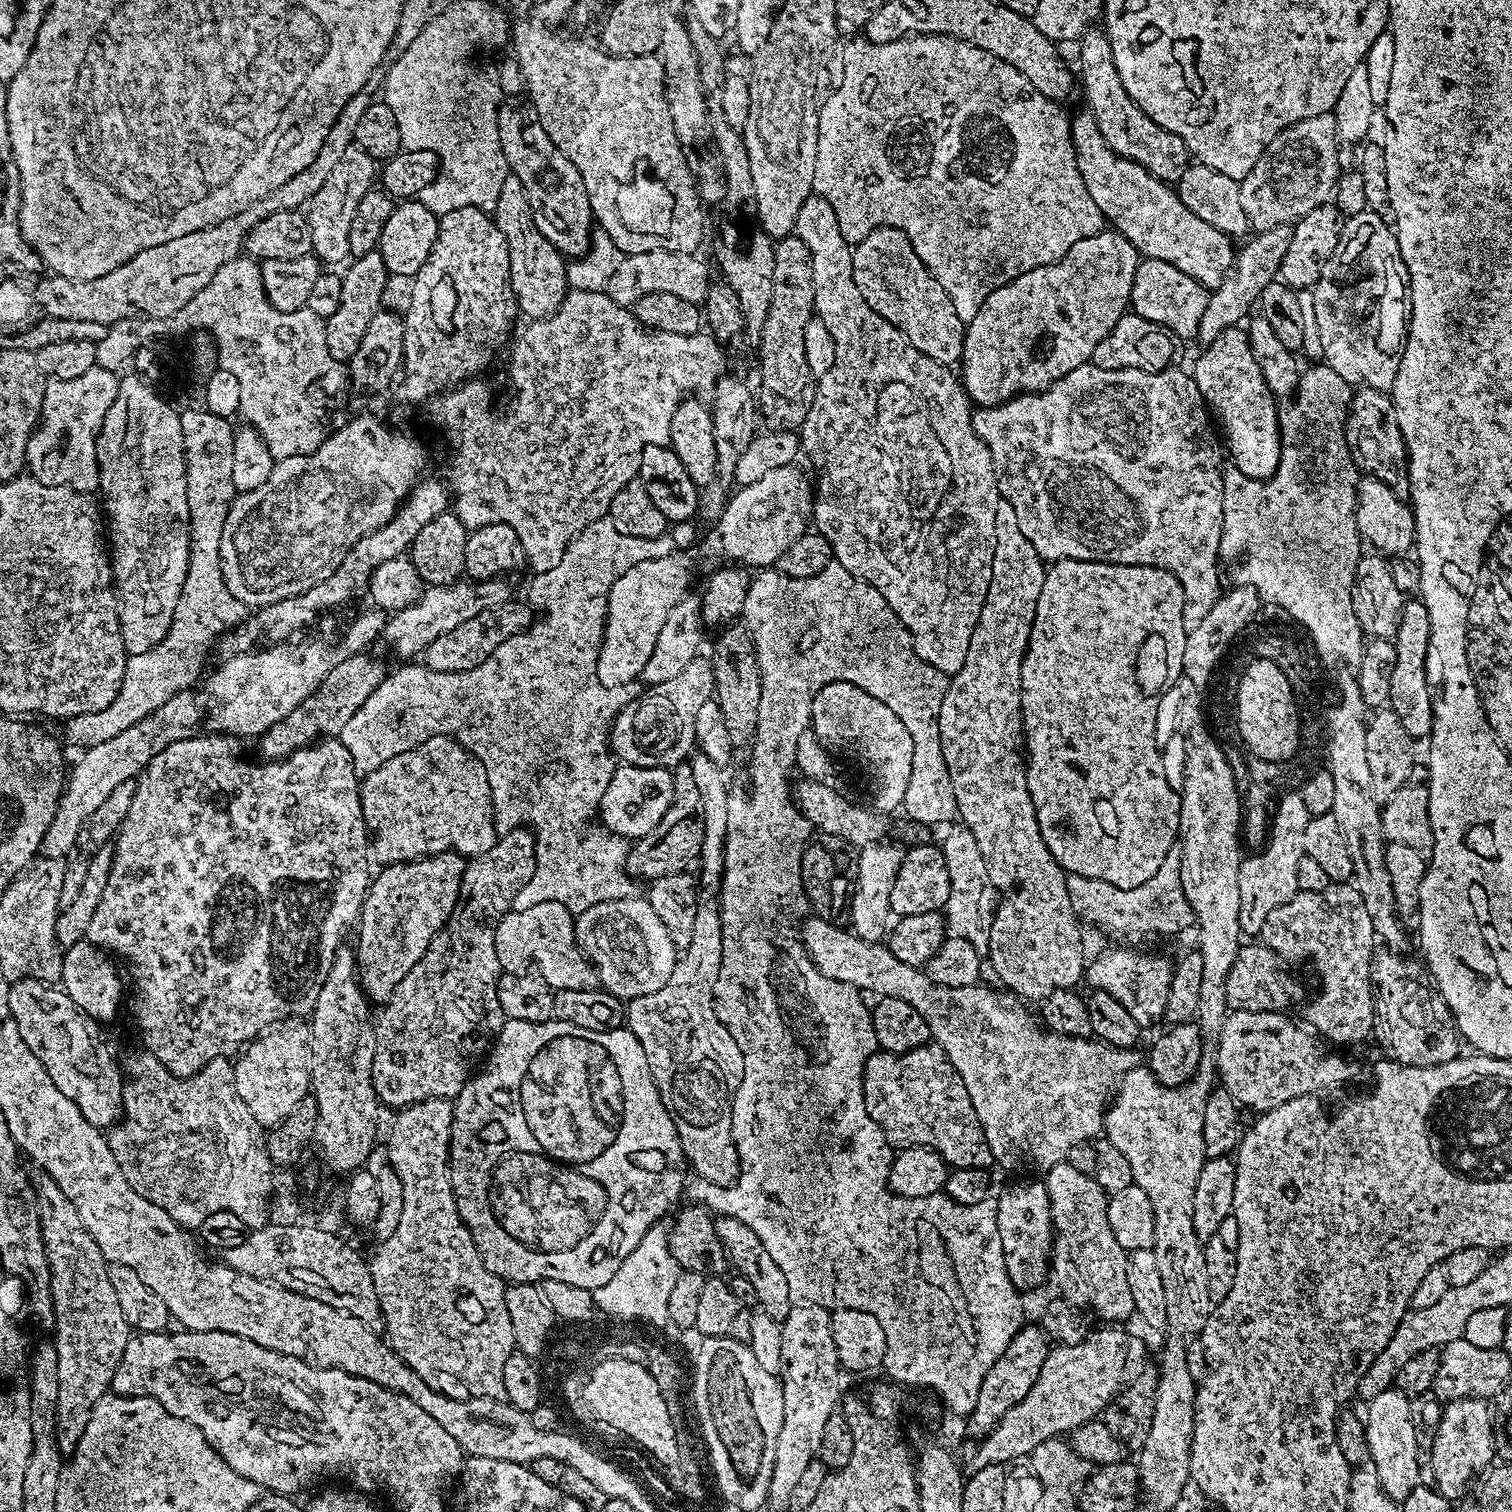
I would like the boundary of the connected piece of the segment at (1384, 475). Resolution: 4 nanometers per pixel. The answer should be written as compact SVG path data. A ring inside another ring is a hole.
M1357 387L1352 394L1352 401L1348 407L1348 414L1344 417L1342 425L1342 440L1346 442L1353 462L1360 468L1360 472L1365 475L1378 477L1379 480L1386 482L1391 486L1401 498L1411 495L1408 480L1408 462L1407 448L1405 446L1404 436L1401 428L1396 425L1396 415L1394 414L1394 406L1392 405L1391 395L1382 390L1374 390L1373 388Z

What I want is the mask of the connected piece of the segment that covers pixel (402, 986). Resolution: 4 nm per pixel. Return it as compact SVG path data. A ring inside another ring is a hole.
M527 827L516 828L512 832L503 833L497 839L496 844L490 846L490 850L486 850L486 854L467 861L464 877L460 883L458 902L454 906L450 918L444 923L444 928L441 932L430 942L430 946L426 946L426 954L422 954L422 958L418 958L418 962L414 962L414 967L411 968L410 974L406 974L406 978L402 978L402 982L398 982L398 986L394 986L394 994L390 994L388 1001L379 1009L380 1017L378 1015L375 1017L376 1053L374 1054L374 1066L372 1067L372 1085L376 1091L377 1101L381 1105L387 1106L389 1104L392 1110L399 1110L407 1108L409 1104L417 1104L422 1100L455 1098L464 1089L465 1082L472 1079L474 1069L481 1063L482 1057L489 1051L490 1045L495 1041L496 1037L500 1035L500 1027L504 1025L506 1019L502 1006L498 1006L498 990L496 989L498 978L502 971L498 962L498 954L494 950L496 927L507 912L513 911L512 903L518 894L518 890L522 890L522 886L526 886L526 882L530 882L535 869L536 837Z

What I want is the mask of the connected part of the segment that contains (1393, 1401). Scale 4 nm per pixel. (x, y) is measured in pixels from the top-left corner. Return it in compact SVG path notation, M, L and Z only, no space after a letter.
M1396 1387L1387 1388L1378 1398L1367 1401L1368 1416L1363 1417L1368 1443L1368 1459L1376 1467L1382 1480L1382 1490L1397 1502L1405 1498L1419 1485L1417 1439L1414 1438L1414 1422L1411 1421L1410 1399Z

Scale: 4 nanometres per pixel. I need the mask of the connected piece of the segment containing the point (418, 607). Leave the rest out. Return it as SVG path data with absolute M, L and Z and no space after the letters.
M461 578L446 586L428 586L423 589L420 597L408 607L393 611L384 621L382 633L383 643L392 647L396 656L401 656L401 661L408 662L415 654L423 654L438 638L438 634L446 634L450 630L462 626L474 614L482 614L482 610L493 607L513 595L512 588L507 584L507 579L497 578L495 580L478 580Z

